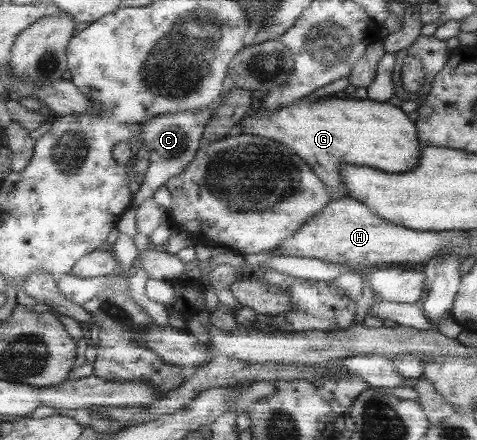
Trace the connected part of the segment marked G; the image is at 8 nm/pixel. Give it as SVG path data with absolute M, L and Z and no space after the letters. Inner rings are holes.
M336 97L328 101L298 101L286 105L276 113L248 113L240 123L242 133L276 139L286 143L286 147L296 149L306 163L330 187L332 195L346 198L347 192L336 175L342 163L372 167L385 173L410 172L418 161L421 150L416 137L414 123L398 107L388 102L378 103L373 100L356 100L352 97Z

